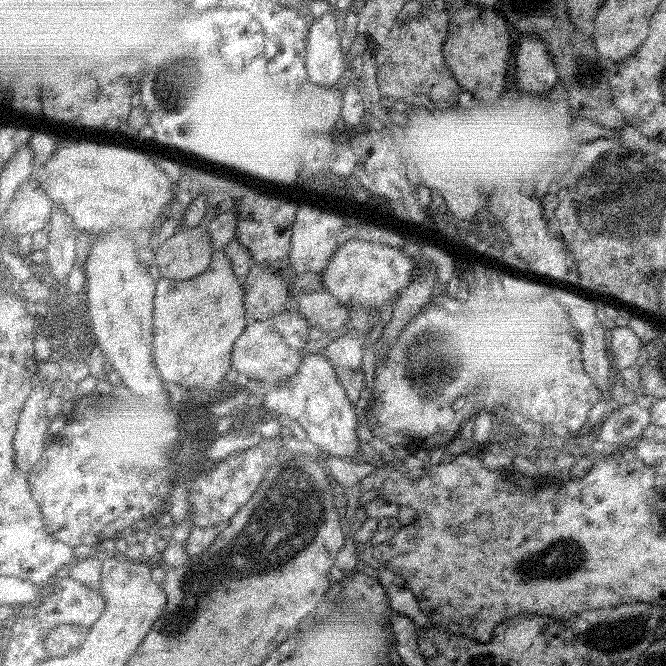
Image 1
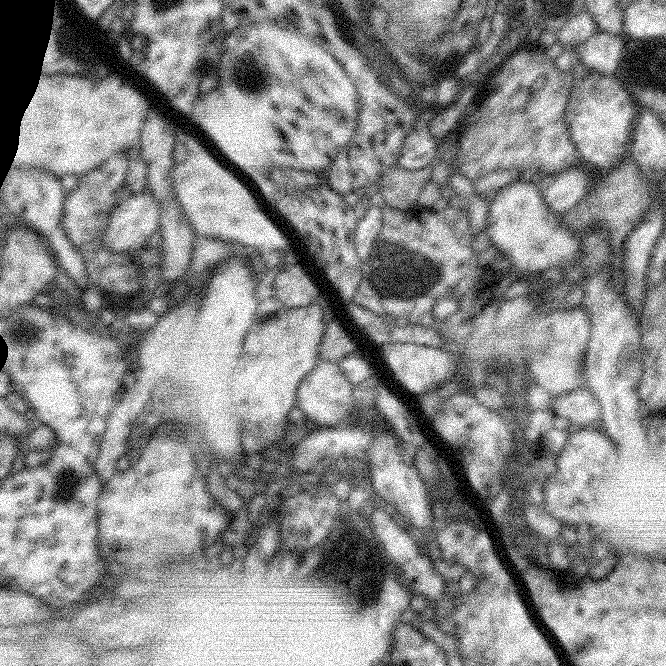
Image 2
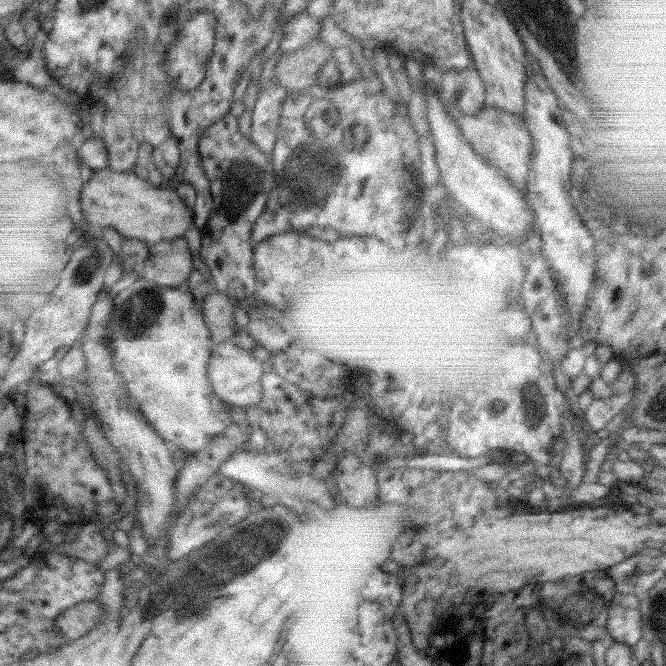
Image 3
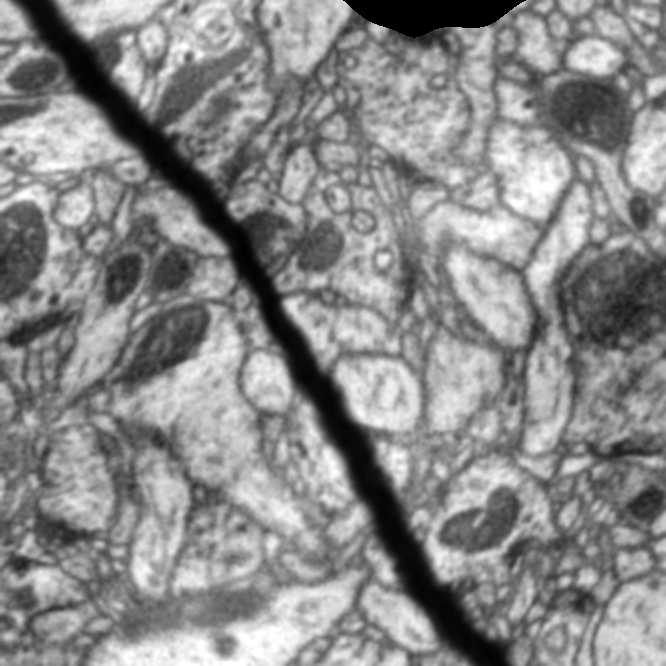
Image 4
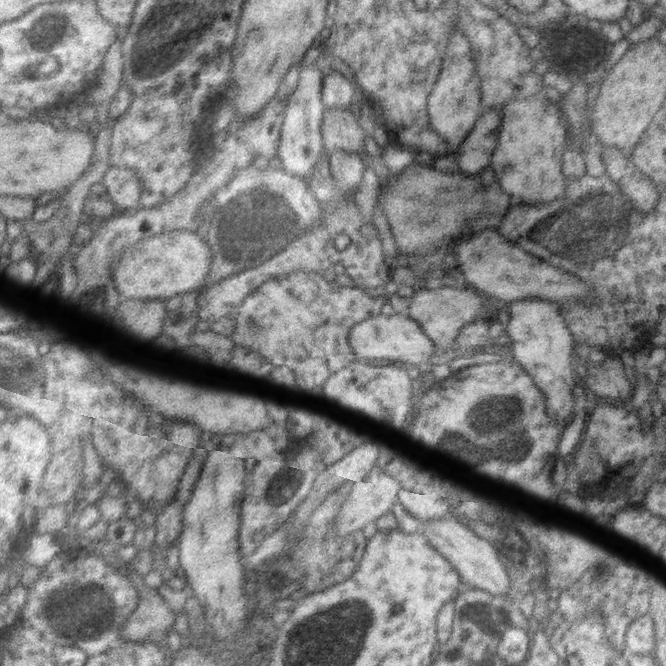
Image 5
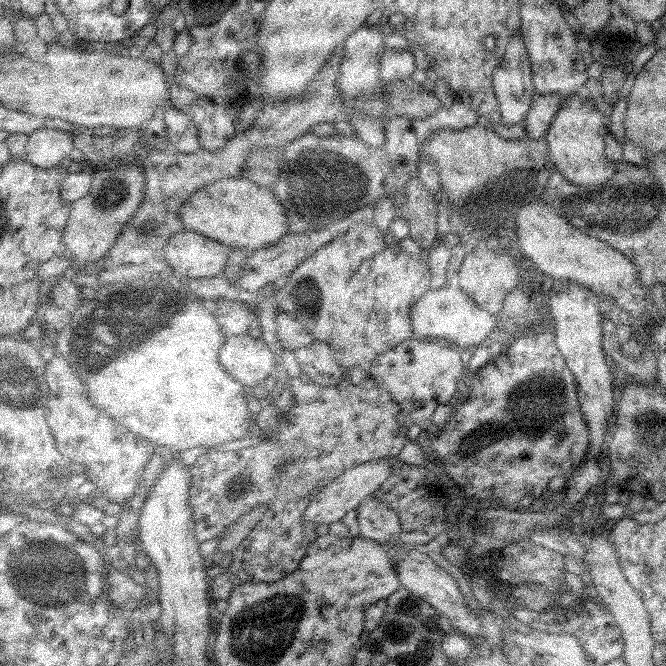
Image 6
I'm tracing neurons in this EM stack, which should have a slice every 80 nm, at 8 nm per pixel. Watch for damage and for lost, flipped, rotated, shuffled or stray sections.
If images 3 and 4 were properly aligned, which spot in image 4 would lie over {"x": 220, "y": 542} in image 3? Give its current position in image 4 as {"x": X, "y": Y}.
{"x": 214, "y": 590}

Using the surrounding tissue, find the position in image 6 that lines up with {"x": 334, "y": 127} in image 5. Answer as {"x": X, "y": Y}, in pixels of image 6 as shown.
{"x": 393, "y": 90}

